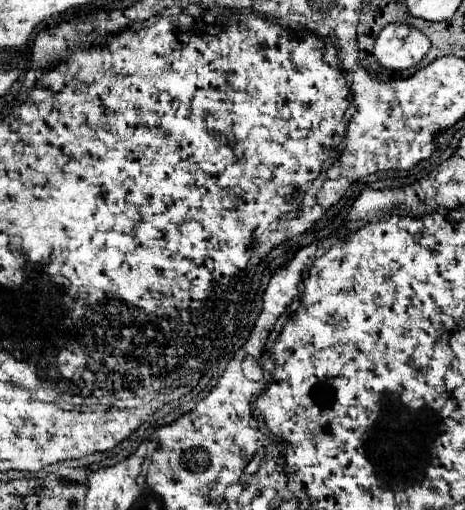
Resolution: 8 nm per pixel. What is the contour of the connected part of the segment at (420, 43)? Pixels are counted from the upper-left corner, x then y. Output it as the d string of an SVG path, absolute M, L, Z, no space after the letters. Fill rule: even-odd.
M391 23L381 29L375 41L375 57L387 69L415 67L429 51L431 41L415 27Z

